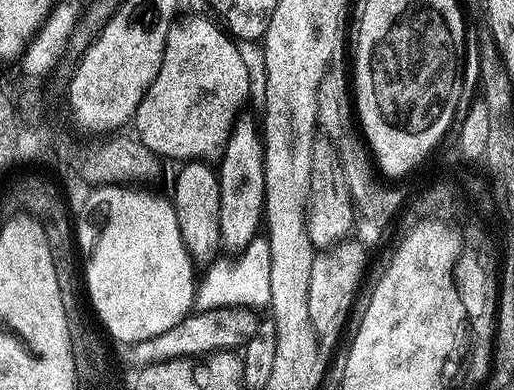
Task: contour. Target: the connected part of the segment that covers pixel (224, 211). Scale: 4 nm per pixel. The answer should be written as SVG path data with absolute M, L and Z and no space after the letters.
M239 118L234 124L234 131L217 168L220 181L220 237L223 248L230 253L242 251L248 241L255 239L263 226L266 209L264 153L260 127L255 120L253 123L246 118Z

